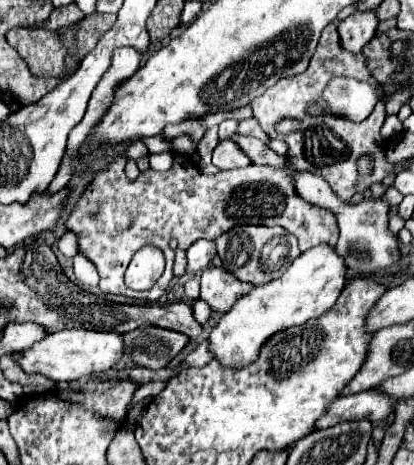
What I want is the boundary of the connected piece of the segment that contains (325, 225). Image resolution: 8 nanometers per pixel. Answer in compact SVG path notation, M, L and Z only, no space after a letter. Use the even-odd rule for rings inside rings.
M119 155L105 169L97 171L95 179L65 221L67 231L73 231L79 239L79 253L97 267L103 293L157 301L169 289L173 279L175 251L169 247L171 239L177 239L179 249L187 251L197 239L217 239L221 233L237 225L281 225L299 239L301 253L321 243L329 243L331 247L337 243L339 231L333 213L301 201L285 171L249 165L245 169L203 175L191 159L175 155L169 171L159 173L147 169L145 173L139 173L135 181L129 181L125 177L125 163L127 159ZM143 245L159 247L167 259L167 267L157 279L157 285L139 293L127 289L123 275L133 255Z

